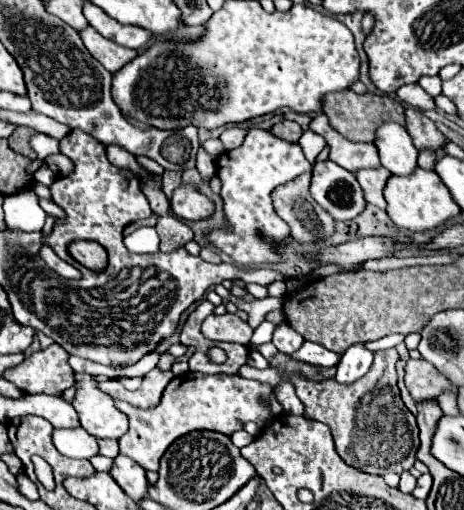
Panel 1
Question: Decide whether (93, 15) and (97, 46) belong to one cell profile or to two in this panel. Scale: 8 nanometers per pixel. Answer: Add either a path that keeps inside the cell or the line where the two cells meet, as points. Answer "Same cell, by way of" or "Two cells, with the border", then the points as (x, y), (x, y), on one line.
Two cells, with the border (89, 25), (93, 26), (104, 38), (108, 38), (108, 40), (116, 42), (116, 44), (119, 44), (120, 46), (131, 48), (137, 51)

